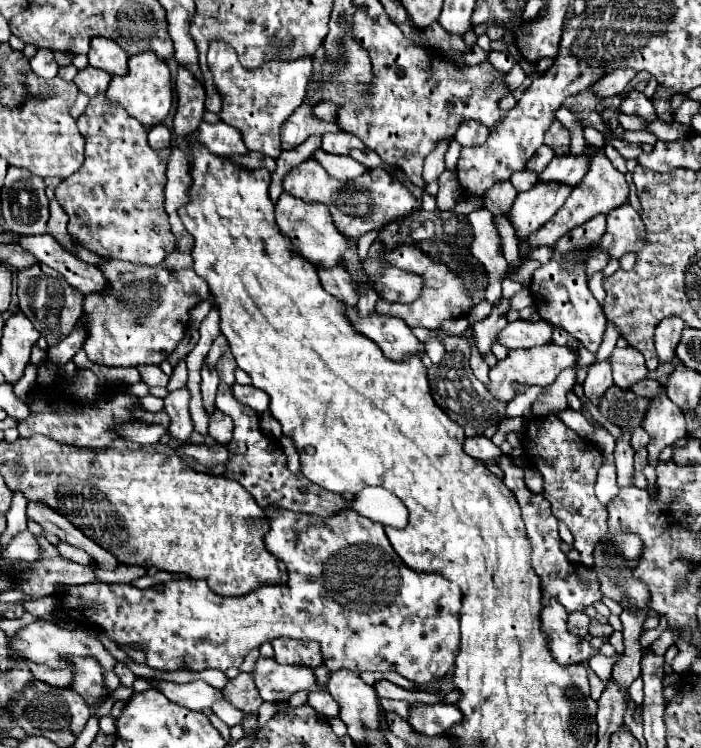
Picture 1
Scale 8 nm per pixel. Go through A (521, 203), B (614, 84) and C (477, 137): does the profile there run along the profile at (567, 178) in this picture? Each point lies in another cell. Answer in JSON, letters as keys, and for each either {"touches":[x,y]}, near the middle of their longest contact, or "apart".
{"A":{"touches":[556,183]},"B":"apart","C":"apart"}

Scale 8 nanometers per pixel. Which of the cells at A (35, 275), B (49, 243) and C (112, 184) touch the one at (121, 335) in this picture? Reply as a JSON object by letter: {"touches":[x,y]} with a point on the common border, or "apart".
{"A":{"touches":[81,308]},"B":{"touches":[104,279]},"C":{"touches":[168,221]}}

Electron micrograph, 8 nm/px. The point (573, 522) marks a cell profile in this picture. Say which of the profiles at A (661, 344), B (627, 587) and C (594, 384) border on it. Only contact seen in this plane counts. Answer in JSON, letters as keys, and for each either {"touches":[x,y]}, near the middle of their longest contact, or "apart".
{"A":"apart","B":{"touches":[594,548]},"C":"apart"}

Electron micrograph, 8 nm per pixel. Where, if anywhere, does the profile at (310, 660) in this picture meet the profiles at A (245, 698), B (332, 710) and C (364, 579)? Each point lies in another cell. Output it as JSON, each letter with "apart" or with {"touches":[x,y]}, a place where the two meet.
{"A":"apart","B":"apart","C":{"touches":[304,643]}}

